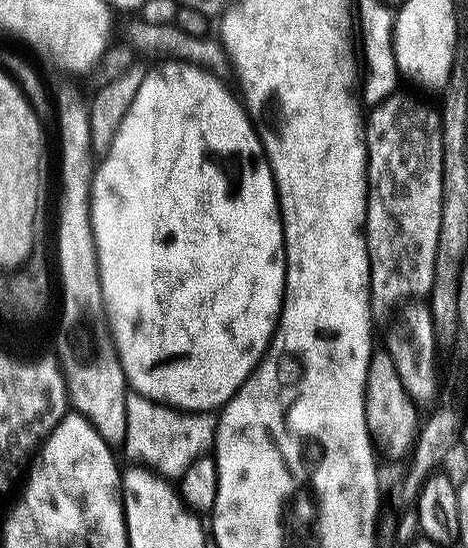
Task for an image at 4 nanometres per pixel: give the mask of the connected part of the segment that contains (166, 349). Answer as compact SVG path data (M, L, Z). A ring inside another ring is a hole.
M168 60L160 64L157 70L149 69L142 80L142 88L138 88L138 96L134 96L134 104L130 104L130 112L126 112L126 116L114 136L114 144L110 144L110 152L99 159L92 175L92 231L94 232L96 251L98 252L104 307L108 309L108 325L112 328L112 338L116 341L116 350L120 353L120 363L124 369L127 385L135 393L141 394L143 398L149 398L151 402L161 402L163 406L170 406L174 410L216 412L227 406L228 401L240 391L246 379L252 377L252 371L259 366L261 358L264 357L265 352L268 350L268 343L271 342L276 324L280 321L286 285L284 223L280 220L280 203L276 200L276 181L272 178L272 169L268 166L264 148L260 144L260 135L257 127L252 119L249 118L247 109L242 105L241 99L237 95L235 98L215 75L209 74L207 70L201 70L199 66L191 66L185 62Z

